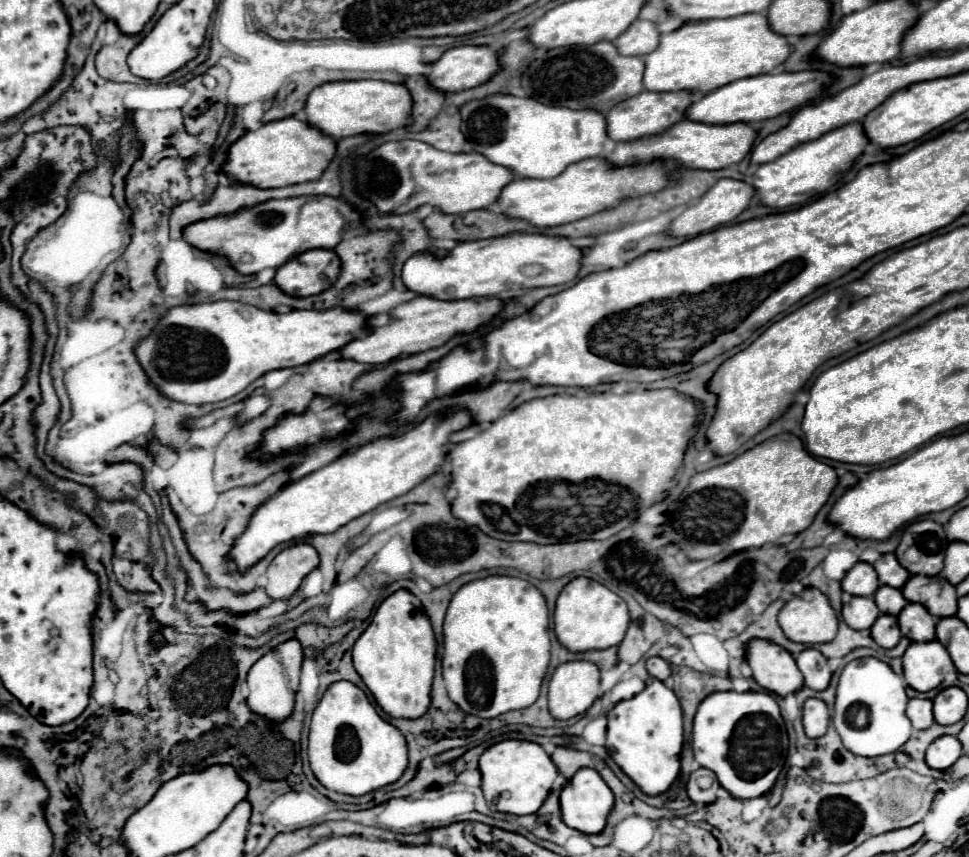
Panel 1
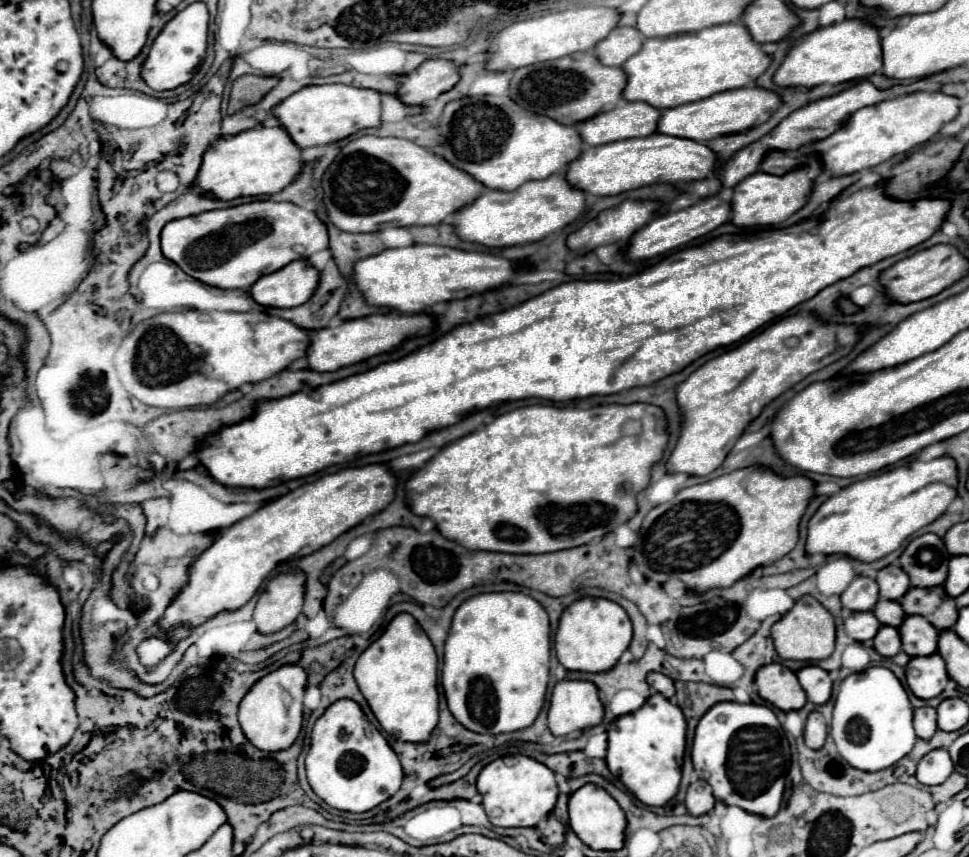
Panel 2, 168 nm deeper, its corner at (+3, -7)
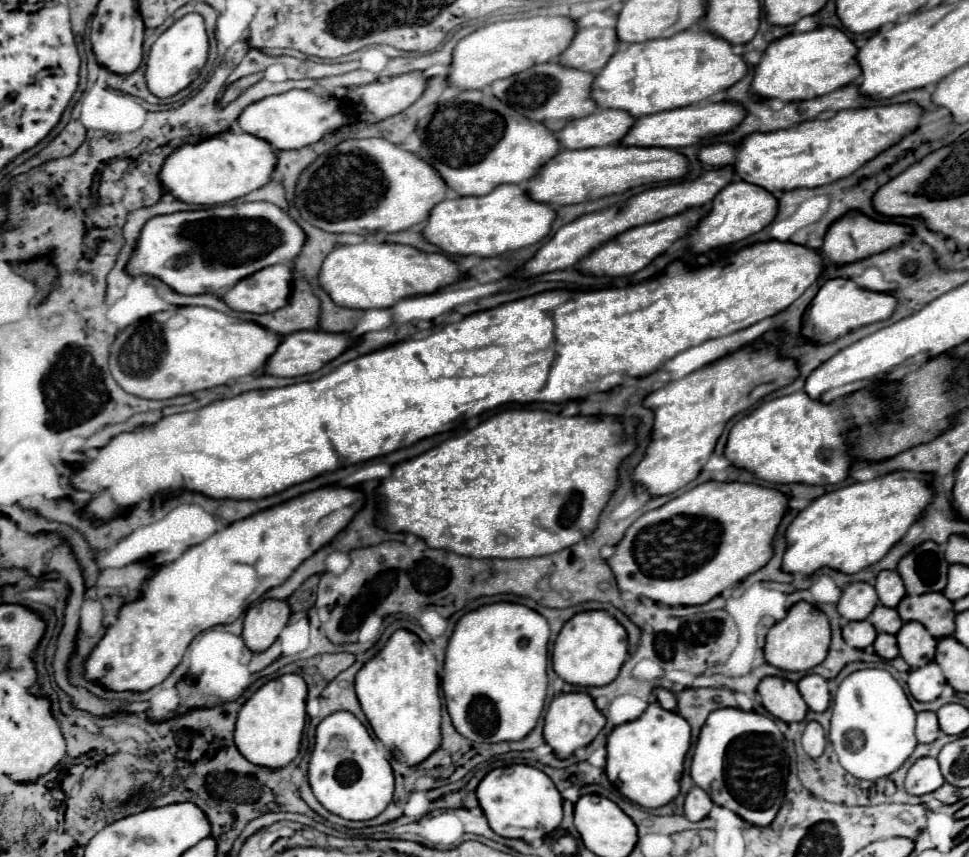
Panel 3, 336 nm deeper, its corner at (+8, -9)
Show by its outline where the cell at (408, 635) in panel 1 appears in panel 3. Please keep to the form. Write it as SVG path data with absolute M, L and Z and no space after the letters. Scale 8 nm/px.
M397 630L385 648L355 678L361 708L383 746L405 766L417 766L441 746L441 696L437 662L431 650L407 630Z

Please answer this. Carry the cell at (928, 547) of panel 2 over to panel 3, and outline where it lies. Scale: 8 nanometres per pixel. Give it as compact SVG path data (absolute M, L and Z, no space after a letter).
M925 542L899 562L899 576L907 588L907 594L943 592L947 586L949 564L943 556L943 548L935 542Z

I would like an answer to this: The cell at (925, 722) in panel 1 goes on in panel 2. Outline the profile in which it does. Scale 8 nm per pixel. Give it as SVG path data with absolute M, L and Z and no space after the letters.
M916 708L914 710L914 730L916 736L928 740L938 730L936 726L936 710L934 708Z

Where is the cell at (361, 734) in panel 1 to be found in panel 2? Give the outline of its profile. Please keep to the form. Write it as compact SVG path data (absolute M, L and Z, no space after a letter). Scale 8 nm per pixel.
M342 698L326 708L316 720L306 756L306 776L312 790L332 808L346 812L366 812L394 796L404 772L396 752L378 728L364 716L358 702Z

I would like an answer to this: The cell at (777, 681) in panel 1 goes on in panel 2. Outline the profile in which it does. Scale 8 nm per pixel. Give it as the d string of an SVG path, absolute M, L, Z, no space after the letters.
M766 664L766 668L758 668L754 682L758 694L780 710L798 710L806 704L806 694L798 684L796 674L782 664Z

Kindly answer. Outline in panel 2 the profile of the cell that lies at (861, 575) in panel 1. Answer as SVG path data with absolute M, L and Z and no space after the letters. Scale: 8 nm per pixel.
M856 576L842 594L842 606L854 612L872 610L878 602L878 584L872 578Z

